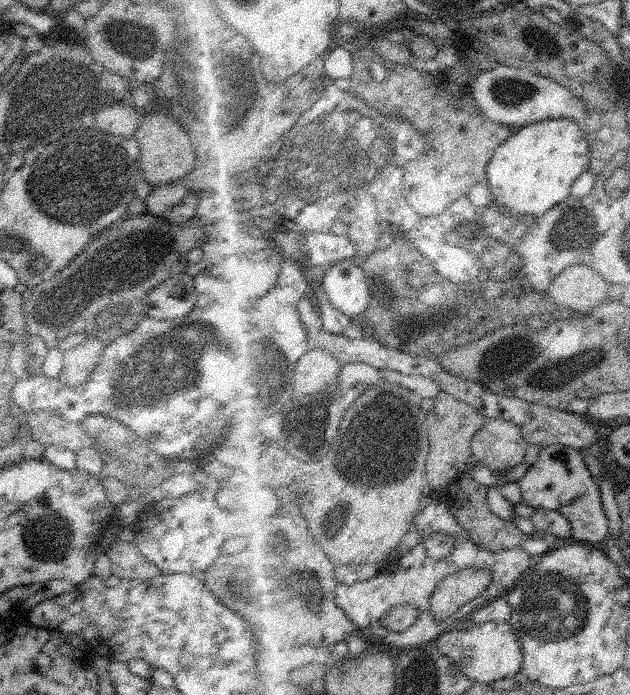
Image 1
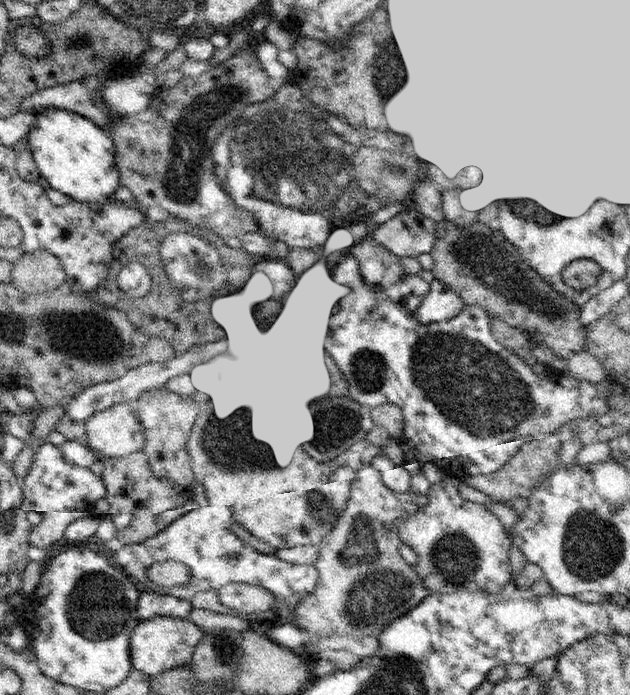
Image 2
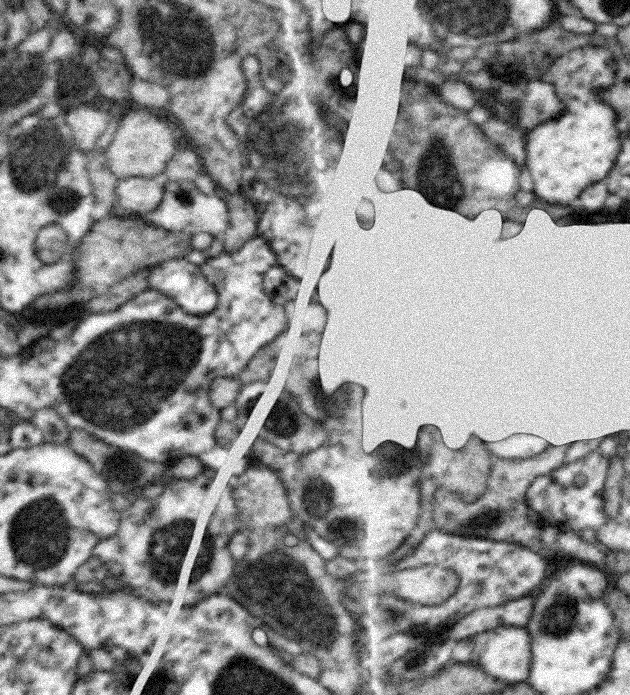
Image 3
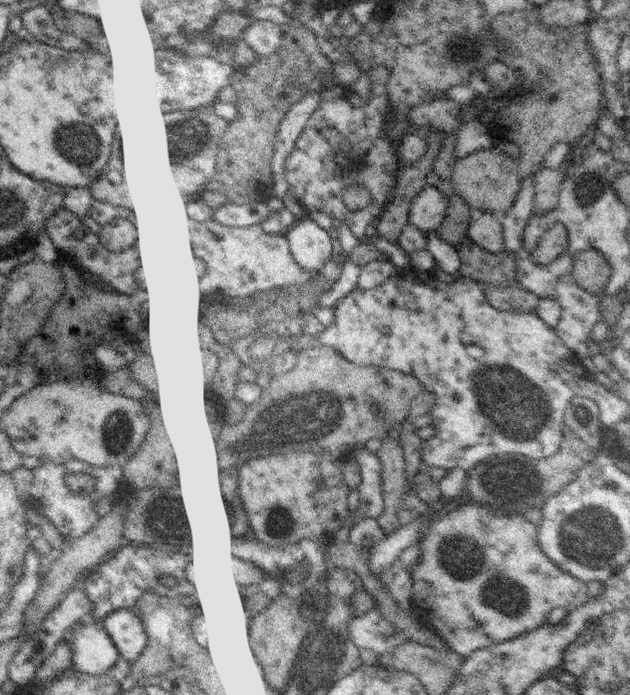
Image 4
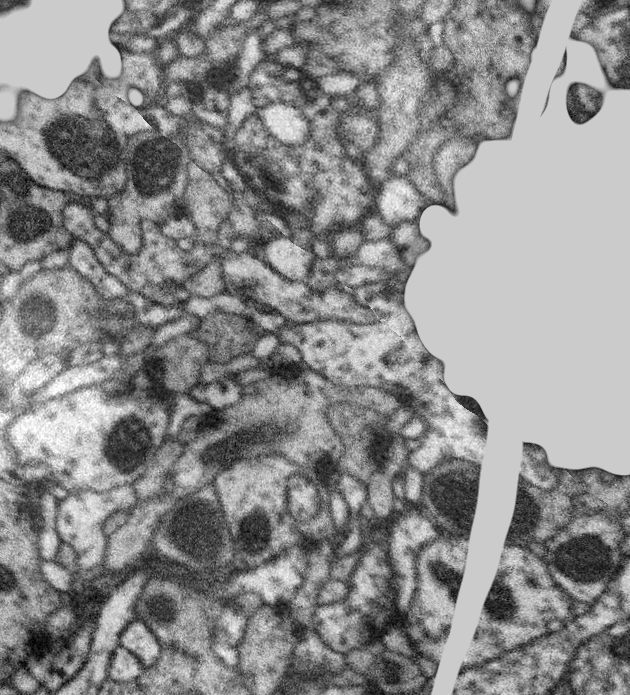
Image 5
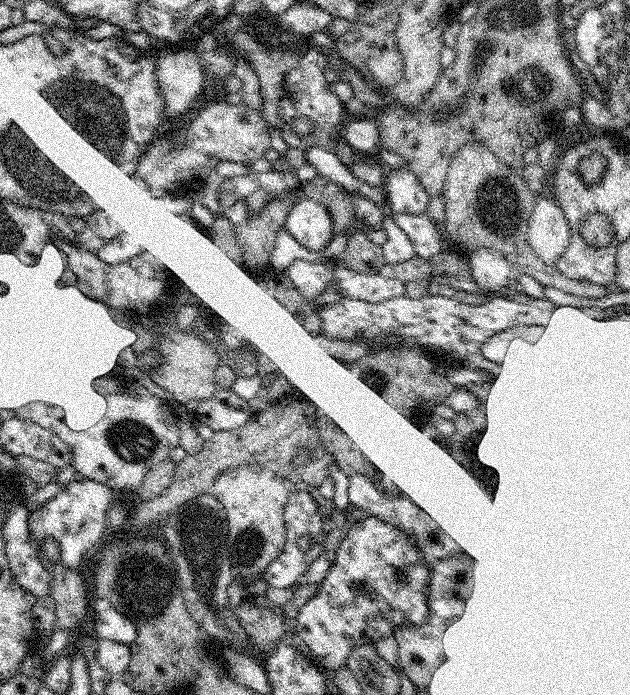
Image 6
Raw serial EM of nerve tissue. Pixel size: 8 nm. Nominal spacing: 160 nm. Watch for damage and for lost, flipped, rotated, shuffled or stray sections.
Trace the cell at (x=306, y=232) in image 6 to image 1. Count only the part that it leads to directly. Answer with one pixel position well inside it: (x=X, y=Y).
(x=345, y=285)

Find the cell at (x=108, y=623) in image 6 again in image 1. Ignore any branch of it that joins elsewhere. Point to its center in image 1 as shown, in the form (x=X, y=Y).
(x=486, y=650)

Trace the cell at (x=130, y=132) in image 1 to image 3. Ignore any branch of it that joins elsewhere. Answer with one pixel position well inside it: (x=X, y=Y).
(x=86, y=122)

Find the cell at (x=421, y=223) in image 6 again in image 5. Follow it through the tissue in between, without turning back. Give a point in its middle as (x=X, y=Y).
(x=416, y=245)

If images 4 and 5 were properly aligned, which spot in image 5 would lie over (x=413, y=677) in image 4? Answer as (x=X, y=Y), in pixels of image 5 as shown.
(x=395, y=694)

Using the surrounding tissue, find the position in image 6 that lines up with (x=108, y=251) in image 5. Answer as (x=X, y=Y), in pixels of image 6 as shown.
(x=86, y=268)

